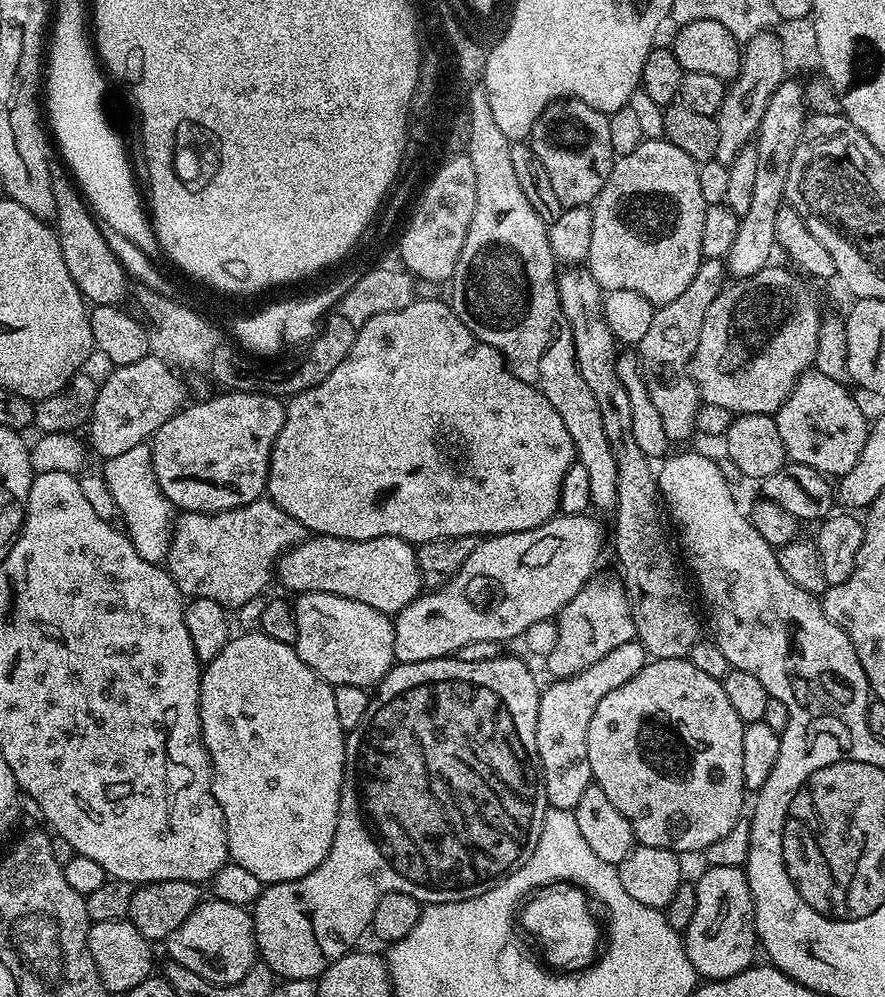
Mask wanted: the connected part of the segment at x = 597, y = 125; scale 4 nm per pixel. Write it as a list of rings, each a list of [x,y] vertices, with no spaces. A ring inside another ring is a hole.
[[[565,98],[546,106],[538,122],[534,122],[530,143],[542,166],[546,166],[561,209],[589,207],[598,198],[602,186],[606,186],[614,163],[608,118],[609,113],[594,110],[586,102]]]

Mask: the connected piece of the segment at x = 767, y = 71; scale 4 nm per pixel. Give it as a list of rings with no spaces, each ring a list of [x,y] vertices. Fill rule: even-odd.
[[[775,31],[754,34],[749,40],[743,41],[740,54],[740,72],[737,74],[736,79],[727,85],[722,110],[718,110],[718,114],[714,117],[718,126],[718,150],[716,151],[715,160],[730,165],[734,162],[734,158],[738,158],[738,154],[743,148],[749,147],[755,141],[756,131],[760,129],[760,123],[762,122],[762,114],[766,110],[774,90],[778,90],[778,86],[785,78],[786,71],[782,60],[782,45]]]

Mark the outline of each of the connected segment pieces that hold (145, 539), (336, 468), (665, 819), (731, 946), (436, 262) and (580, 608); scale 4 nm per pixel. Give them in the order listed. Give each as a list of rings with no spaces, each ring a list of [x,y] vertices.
[[[151,443],[134,446],[134,450],[111,457],[105,464],[108,465],[104,468],[104,480],[108,483],[108,492],[117,510],[124,515],[123,531],[142,559],[163,565],[168,559],[168,543],[172,540],[174,509],[158,486]]]
[[[416,298],[405,309],[377,314],[356,329],[350,354],[334,366],[334,370],[309,392],[300,392],[287,401],[282,430],[274,442],[268,467],[267,499],[275,502],[290,518],[294,518],[309,533],[333,536],[343,540],[369,540],[393,536],[413,546],[429,544],[432,540],[451,540],[453,536],[487,538],[522,530],[534,530],[557,515],[560,507],[562,478],[576,460],[576,447],[566,430],[558,410],[522,378],[513,374],[494,346],[480,343],[475,334],[459,320],[451,303]]]
[[[649,659],[644,668],[640,669],[628,682],[623,682],[622,686],[616,690],[610,690],[602,702],[598,702],[598,710],[594,710],[594,718],[590,718],[590,730],[588,731],[588,757],[590,758],[590,770],[594,783],[614,802],[614,807],[618,809],[618,814],[626,818],[632,827],[632,833],[636,836],[636,844],[645,844],[655,848],[665,848],[677,854],[684,852],[703,853],[705,848],[709,848],[718,838],[734,830],[734,826],[742,819],[740,812],[744,808],[744,796],[746,789],[742,778],[742,734],[744,724],[734,711],[734,706],[726,699],[726,690],[723,683],[703,670],[698,670],[698,666],[692,664],[691,659],[683,660],[658,660]]]
[[[708,866],[703,870],[705,872],[694,880],[698,906],[694,906],[694,918],[690,918],[690,926],[682,934],[684,949],[697,977],[705,981],[725,980],[753,967],[757,959],[754,898],[743,867]]]
[[[467,154],[453,155],[451,158],[437,167],[430,179],[424,184],[418,199],[415,201],[412,217],[400,236],[400,260],[399,262],[417,281],[429,280],[432,284],[440,284],[451,281],[454,268],[458,263],[462,252],[463,242],[470,228],[471,218],[474,216],[475,203],[477,201],[478,183],[475,181],[474,166]]]
[[[593,578],[578,590],[575,598],[555,617],[558,640],[554,650],[546,657],[550,677],[565,680],[582,673],[594,663],[606,657],[618,646],[636,640],[636,627],[632,608],[628,605],[628,594],[619,579],[599,580]]]

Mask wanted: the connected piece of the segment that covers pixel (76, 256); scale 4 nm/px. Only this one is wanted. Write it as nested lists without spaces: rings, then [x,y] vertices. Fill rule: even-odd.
[[[63,163],[52,164],[52,185],[56,199],[54,231],[62,246],[66,270],[70,270],[70,278],[74,278],[74,286],[78,286],[89,305],[123,305],[123,300],[128,296],[130,277],[120,265],[120,260],[111,252],[106,238],[103,237],[103,227],[98,223],[88,201],[84,199],[75,179]]]

